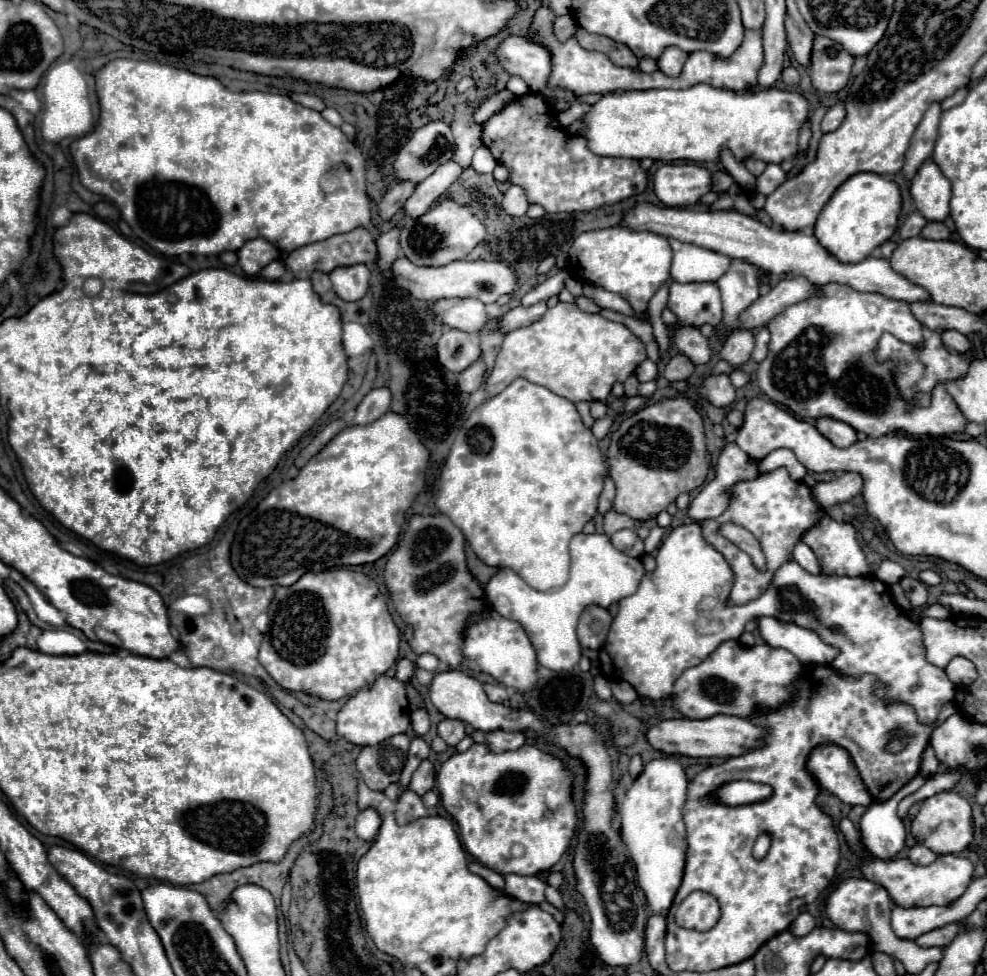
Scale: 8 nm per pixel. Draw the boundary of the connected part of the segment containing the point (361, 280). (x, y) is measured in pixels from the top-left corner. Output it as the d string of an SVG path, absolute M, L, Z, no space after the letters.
M357 264L357 266L347 266L347 268L337 268L329 274L329 278L331 278L335 294L341 300L355 302L367 294L371 272L365 264Z

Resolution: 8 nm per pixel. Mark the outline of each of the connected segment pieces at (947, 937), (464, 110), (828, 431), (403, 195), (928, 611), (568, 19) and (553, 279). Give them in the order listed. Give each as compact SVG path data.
M947 924L943 928L937 928L937 930L931 930L931 932L923 934L923 936L919 936L915 942L919 946L923 946L923 948L929 948L929 946L943 948L943 946L947 946L955 938L957 930L959 930L959 924Z
M457 106L455 108L455 120L451 124L453 136L455 136L455 152L453 160L465 170L471 166L473 152L483 144L481 142L481 126L473 122L475 108Z
M817 418L817 430L831 440L837 448L849 448L857 442L857 432L845 424L845 422L837 422L833 418Z
M401 182L401 184L395 184L395 188L389 188L385 192L385 196L375 204L379 216L383 220L391 220L395 216L395 212L399 208L403 208L405 200L413 194L413 190L415 190L415 184L411 184L411 182Z
M933 604L933 606L927 606L921 610L921 614L917 614L917 618L923 618L923 616L929 616L929 618L935 618L935 620L947 620L951 616L951 612L941 606L941 604Z
M565 14L565 16L557 16L555 18L555 24L553 24L553 30L555 30L555 36L559 42L567 42L569 38L575 36L577 32L577 22L571 14Z
M561 270L559 274L549 276L547 280L539 282L531 292L527 292L527 294L523 296L521 304L523 304L523 306L533 306L533 304L537 304L537 302L545 302L545 300L549 300L551 296L559 294L559 292L563 290L563 280L565 280L565 276L567 276L567 272Z

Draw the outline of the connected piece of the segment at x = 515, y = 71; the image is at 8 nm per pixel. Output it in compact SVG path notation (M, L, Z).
M507 36L495 54L511 76L521 76L529 84L531 92L541 92L547 86L553 66L547 46L525 36Z

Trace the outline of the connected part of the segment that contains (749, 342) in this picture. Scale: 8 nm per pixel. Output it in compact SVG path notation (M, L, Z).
M741 330L729 334L721 348L721 360L729 362L733 368L741 368L753 352L753 332L751 330Z

